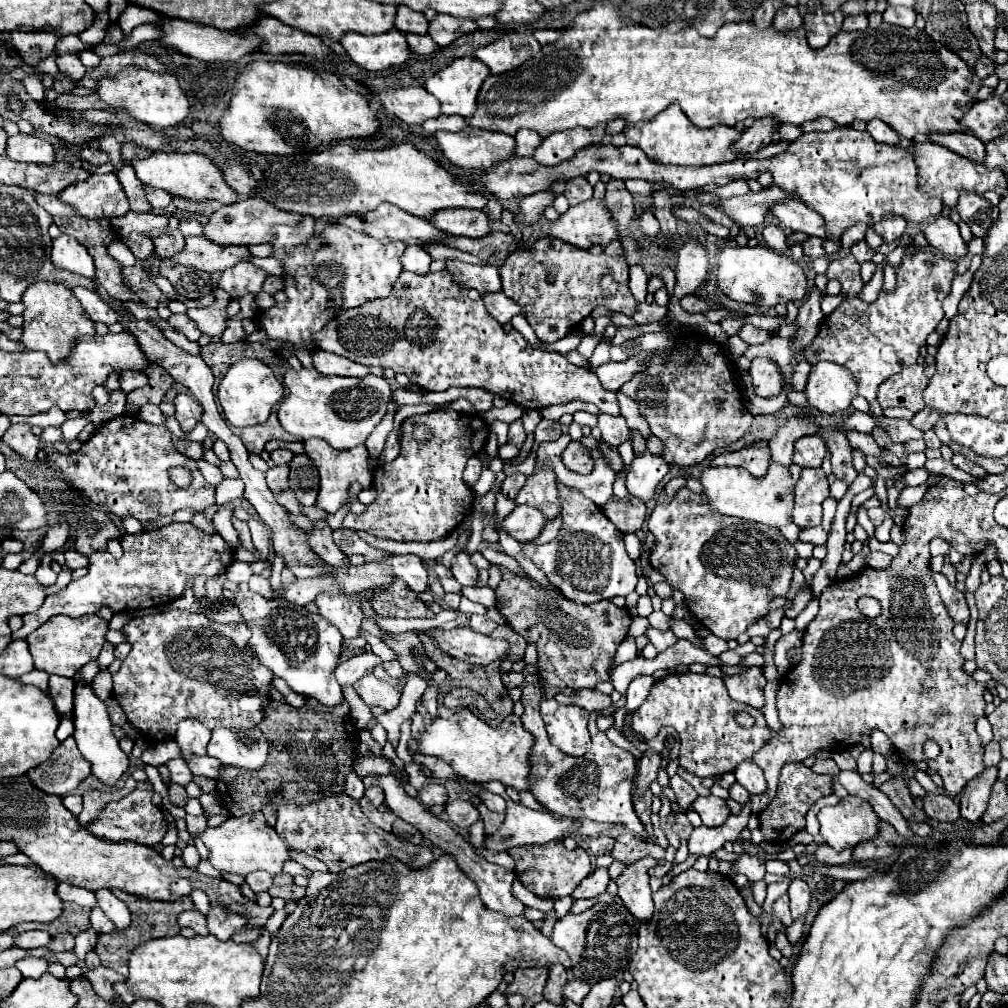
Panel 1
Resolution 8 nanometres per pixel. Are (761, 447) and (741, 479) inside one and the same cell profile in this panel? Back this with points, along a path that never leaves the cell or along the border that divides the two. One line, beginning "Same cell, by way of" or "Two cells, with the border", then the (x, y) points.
Two cells, with the border (711, 467), (741, 467), (745, 470), (748, 470), (753, 476), (763, 477), (767, 473), (767, 470), (769, 469), (769, 460), (771, 458)

